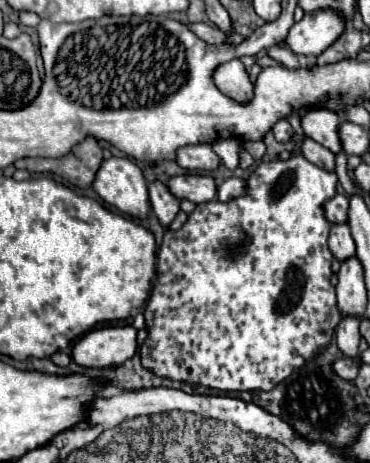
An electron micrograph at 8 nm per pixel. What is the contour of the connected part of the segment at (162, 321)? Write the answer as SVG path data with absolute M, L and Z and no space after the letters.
M304 155L290 157L288 161L260 163L252 171L252 175L246 179L244 195L228 203L220 203L220 201L200 203L188 215L188 221L184 223L182 229L166 231L160 251L158 251L156 281L152 287L150 301L146 303L146 309L144 309L148 339L140 347L142 367L164 379L184 381L190 385L204 385L204 387L220 389L220 391L272 391L280 381L288 379L296 369L300 369L300 365L316 357L318 351L324 351L332 343L336 325L340 323L340 313L336 309L336 293L330 283L330 277L332 277L332 253L328 249L330 223L324 215L324 203L336 195L336 183L338 183L336 173L316 167Z

